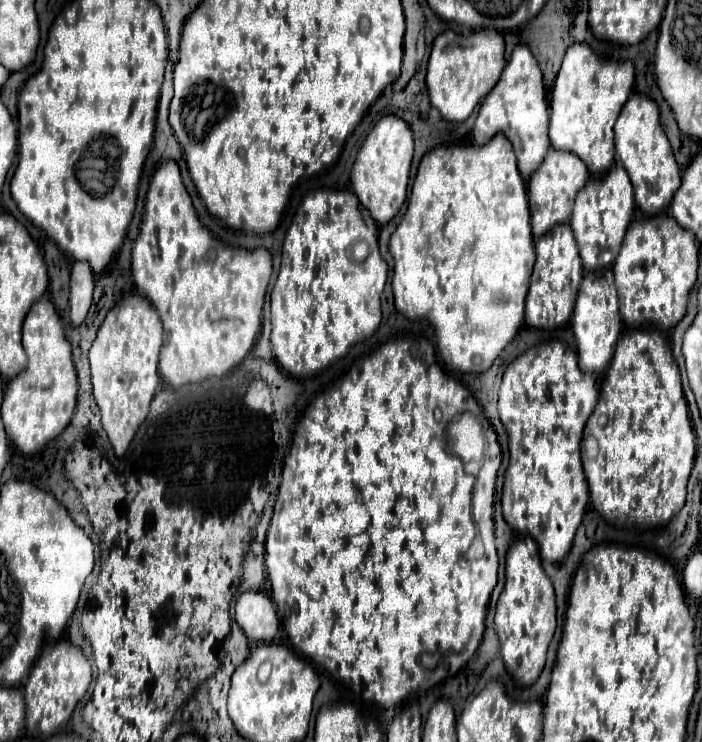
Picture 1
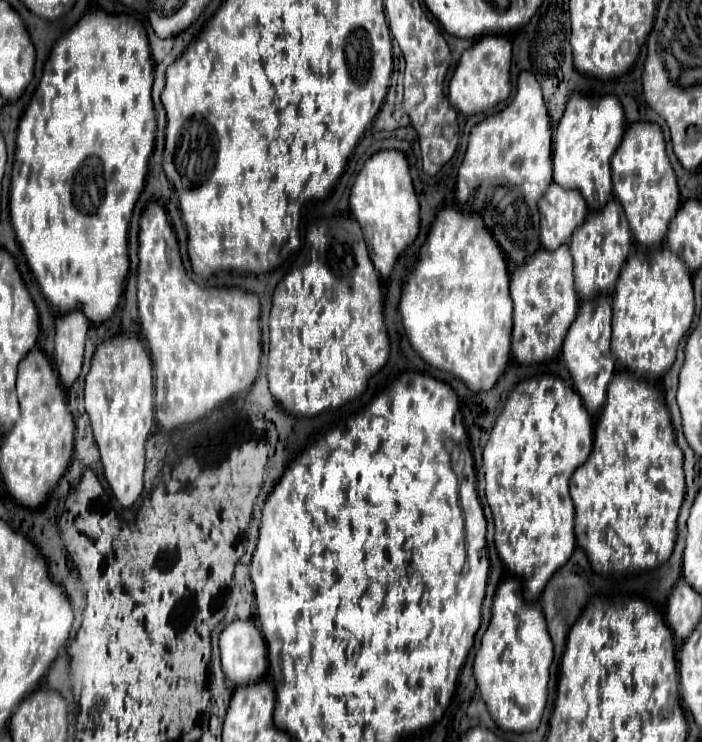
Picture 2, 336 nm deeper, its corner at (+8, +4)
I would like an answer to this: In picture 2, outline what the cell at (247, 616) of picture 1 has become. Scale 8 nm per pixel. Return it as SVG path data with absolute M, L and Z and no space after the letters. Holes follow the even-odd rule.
M234 620L220 634L222 670L232 684L256 682L268 668L266 642L254 620Z

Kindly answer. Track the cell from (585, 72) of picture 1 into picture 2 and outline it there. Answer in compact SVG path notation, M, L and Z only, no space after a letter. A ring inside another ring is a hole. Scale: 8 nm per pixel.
M572 92L566 112L554 130L554 180L562 188L576 188L582 192L590 210L600 210L612 196L610 158L616 152L624 134L624 112L616 96L590 98L582 92Z

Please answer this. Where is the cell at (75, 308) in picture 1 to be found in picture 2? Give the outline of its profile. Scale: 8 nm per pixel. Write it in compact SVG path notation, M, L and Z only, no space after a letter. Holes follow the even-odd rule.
M68 312L66 316L56 318L54 360L64 386L70 386L82 370L86 332L88 320L82 312Z

